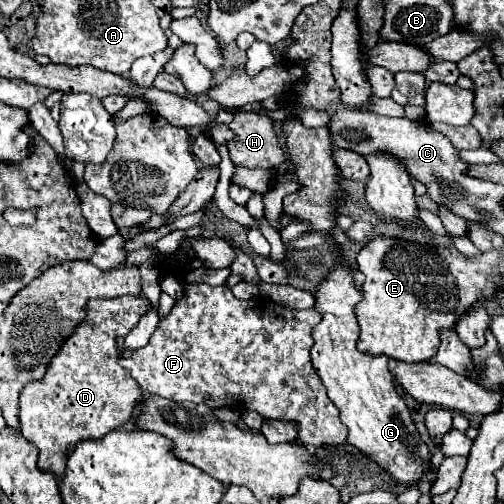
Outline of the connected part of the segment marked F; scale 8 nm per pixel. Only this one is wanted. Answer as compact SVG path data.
M190 282L190 284L184 284L184 298L176 300L172 310L168 312L168 316L164 316L160 322L158 322L158 328L154 330L150 342L140 348L140 350L134 350L128 358L118 358L120 366L126 368L132 378L138 382L140 390L144 394L158 394L162 398L168 398L168 400L174 400L174 402L196 402L196 404L206 404L210 408L234 408L238 412L242 410L254 410L258 412L264 420L282 420L282 422L292 422L298 426L298 436L296 436L296 442L300 442L302 446L306 448L326 448L326 446L338 446L338 444L344 444L346 442L346 436L348 436L348 430L346 426L340 422L338 418L338 408L334 406L334 402L328 398L326 394L326 388L322 386L322 380L318 378L316 370L312 368L312 362L310 362L310 348L314 344L312 340L312 328L320 322L322 314L318 316L314 308L308 308L308 310L292 310L292 308L286 308L286 306L280 306L280 304L274 304L270 302L268 306L264 306L260 300L238 300L230 288L226 286L208 286L208 284L198 284L198 282Z

